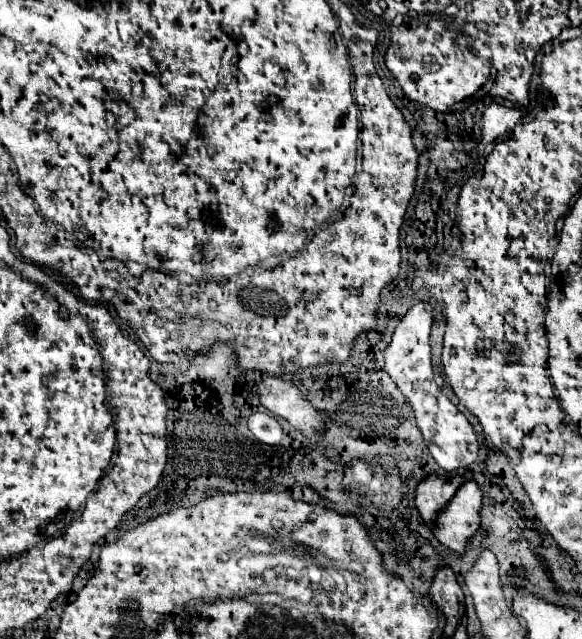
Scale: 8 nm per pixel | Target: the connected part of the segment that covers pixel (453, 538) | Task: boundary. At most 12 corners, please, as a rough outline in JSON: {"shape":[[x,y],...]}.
{"shape":[[458,487],[432,533],[456,553],[480,525],[482,491]]}

